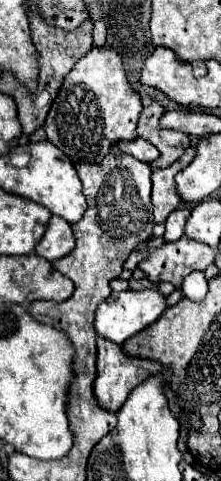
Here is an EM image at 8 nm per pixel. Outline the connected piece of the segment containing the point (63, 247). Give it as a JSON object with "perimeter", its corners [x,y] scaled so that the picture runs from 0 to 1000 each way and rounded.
{"perimeter":[[[235,447],[226,464],[208,472],[208,484],[163,514],[163,526],[181,534],[208,534],[217,543],[253,543],[253,538],[308,530],[335,518],[335,509],[344,505],[335,505],[335,489],[326,489],[317,468],[290,455]]]}

